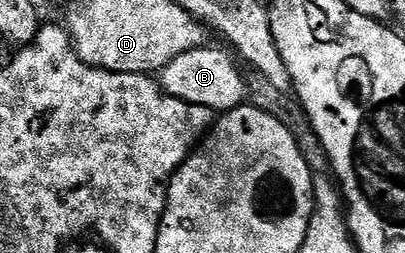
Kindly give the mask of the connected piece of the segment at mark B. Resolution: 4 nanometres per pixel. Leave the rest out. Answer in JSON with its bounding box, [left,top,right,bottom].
[157,46,248,113]

